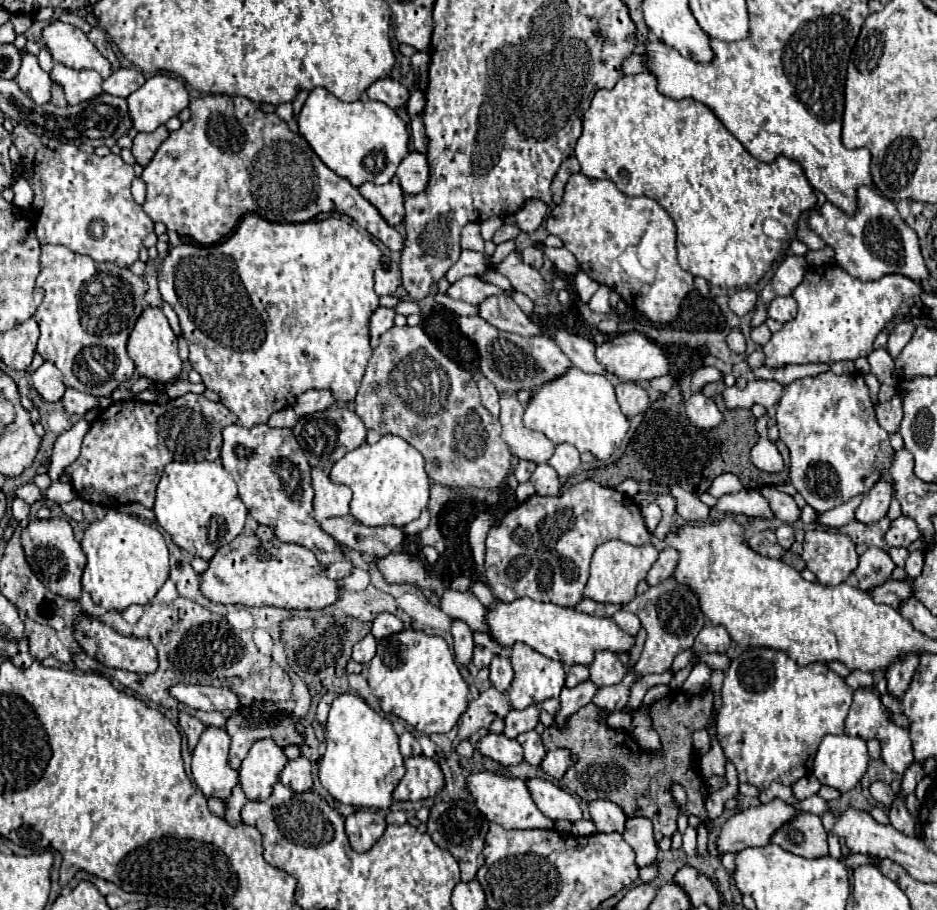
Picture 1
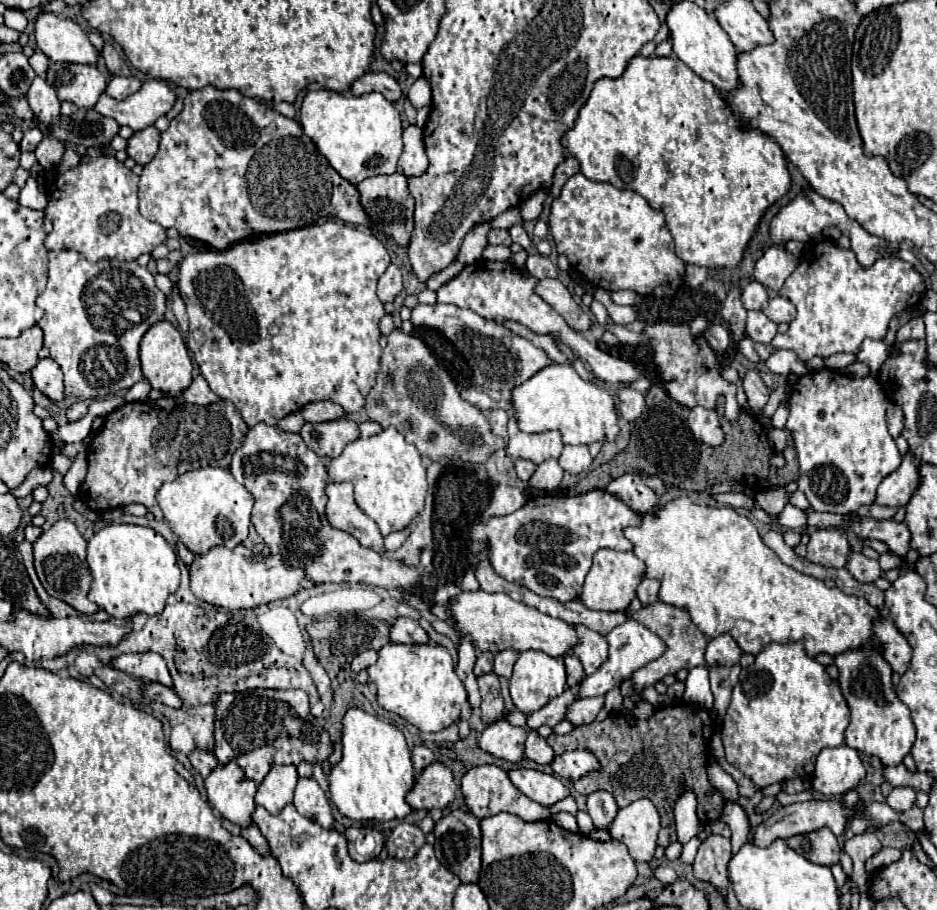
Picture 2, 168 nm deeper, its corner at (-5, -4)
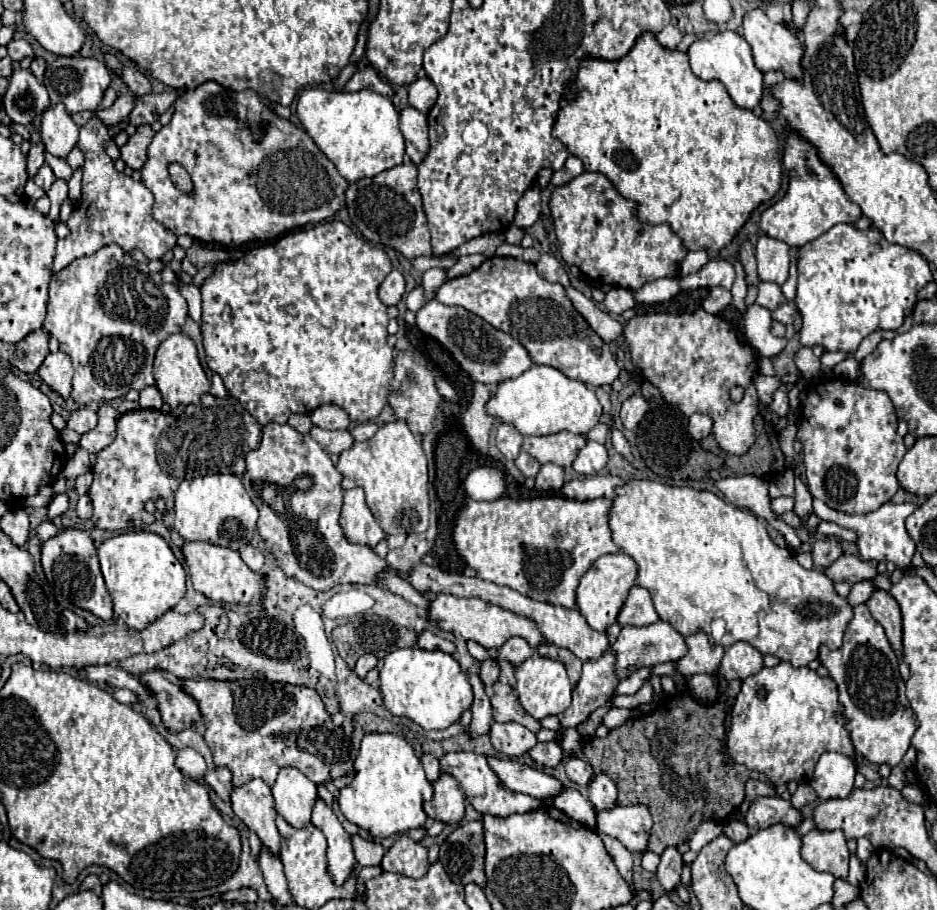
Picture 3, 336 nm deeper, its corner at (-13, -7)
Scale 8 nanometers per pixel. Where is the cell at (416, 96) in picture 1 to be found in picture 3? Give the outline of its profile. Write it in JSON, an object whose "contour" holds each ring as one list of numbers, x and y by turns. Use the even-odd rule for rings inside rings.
{"contour":[[418,78,416,82,412,82,408,94,410,94,410,106,424,114,428,114,438,100,438,90,434,88,430,78]]}

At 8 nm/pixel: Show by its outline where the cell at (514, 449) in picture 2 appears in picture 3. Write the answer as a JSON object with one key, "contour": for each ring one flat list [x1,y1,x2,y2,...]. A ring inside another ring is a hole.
{"contour":[[558,432,550,436,524,436,522,450,534,456,540,464,554,462,558,466,570,466,576,452,586,444,584,436,572,432]]}

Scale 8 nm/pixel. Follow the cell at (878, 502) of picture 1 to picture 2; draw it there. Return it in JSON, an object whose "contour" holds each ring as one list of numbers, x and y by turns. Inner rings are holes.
{"contour":[[908,451,902,457,900,467,890,473,888,477,882,479,882,483,878,485,878,495,876,495,876,503,880,505,892,505,892,507,900,507,906,505,910,501,910,497,914,495,914,491,920,485,920,471,918,471,918,461,916,457]]}

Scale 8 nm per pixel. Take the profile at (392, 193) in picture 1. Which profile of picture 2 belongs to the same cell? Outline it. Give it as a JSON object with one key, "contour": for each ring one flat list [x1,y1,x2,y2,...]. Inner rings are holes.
{"contour":[[396,171,392,175,368,177,358,183,356,189,360,193,360,205,366,211,372,227,392,237,400,247,408,247,414,229,414,197,408,191,408,177,402,171]]}

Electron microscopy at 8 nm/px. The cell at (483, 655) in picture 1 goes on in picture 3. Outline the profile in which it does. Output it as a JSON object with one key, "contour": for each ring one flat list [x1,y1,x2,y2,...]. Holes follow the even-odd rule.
{"contour":[[488,658,480,666,480,678,484,684,494,684,500,678,500,664,496,658]]}

